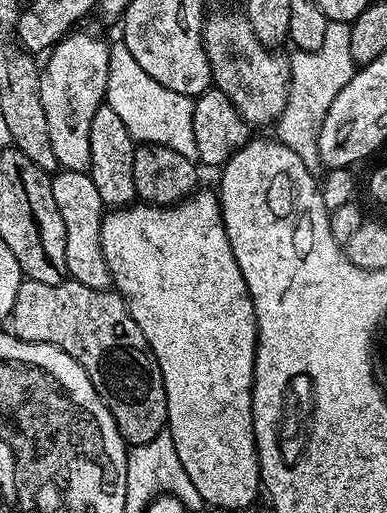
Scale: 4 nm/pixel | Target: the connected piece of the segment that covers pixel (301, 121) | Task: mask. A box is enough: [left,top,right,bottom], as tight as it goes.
[275,23,355,173]

